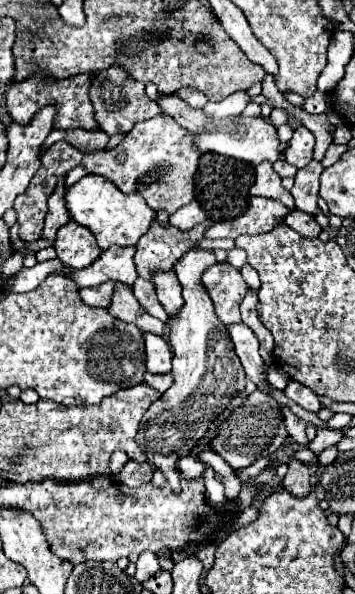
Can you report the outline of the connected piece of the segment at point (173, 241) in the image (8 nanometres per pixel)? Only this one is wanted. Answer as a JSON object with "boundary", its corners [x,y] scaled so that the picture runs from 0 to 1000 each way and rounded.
{"boundary":[[[434,364],[428,384],[394,401],[383,414],[383,451],[400,468],[423,468],[439,455],[485,455],[485,444],[530,421],[552,418],[575,404],[575,384],[586,370],[541,387],[501,387],[485,377],[451,377]]]}

